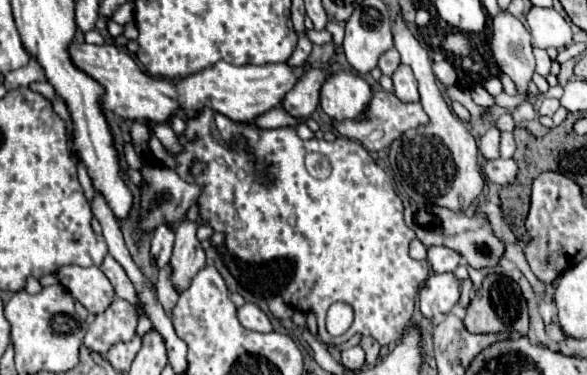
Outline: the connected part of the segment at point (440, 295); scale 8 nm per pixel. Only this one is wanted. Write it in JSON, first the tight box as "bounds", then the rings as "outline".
{"bounds":[419,274,459,318],"outline":[[[431,274],[425,284],[421,286],[421,292],[419,292],[419,308],[421,308],[421,314],[425,318],[435,318],[437,312],[441,314],[447,314],[459,300],[459,284],[455,280],[453,274]]]}

